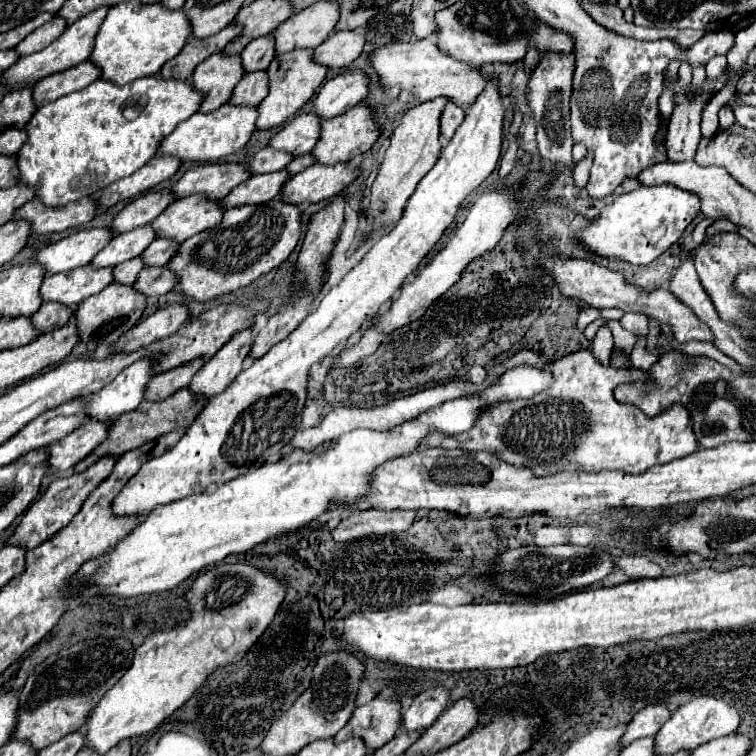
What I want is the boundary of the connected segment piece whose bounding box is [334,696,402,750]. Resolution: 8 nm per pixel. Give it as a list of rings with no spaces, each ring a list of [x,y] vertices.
[[[376,696],[368,704],[358,706],[350,722],[336,734],[336,742],[352,736],[360,736],[368,748],[376,750],[384,746],[398,730],[402,722],[402,704],[390,696]]]

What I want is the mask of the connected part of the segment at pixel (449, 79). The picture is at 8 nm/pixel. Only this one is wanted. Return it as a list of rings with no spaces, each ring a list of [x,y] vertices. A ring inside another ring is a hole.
[[[432,38],[416,40],[408,44],[382,46],[372,54],[372,66],[378,72],[384,88],[392,88],[400,84],[402,90],[414,92],[422,102],[444,96],[458,106],[470,106],[488,82],[488,78],[482,76],[476,66],[444,54]]]

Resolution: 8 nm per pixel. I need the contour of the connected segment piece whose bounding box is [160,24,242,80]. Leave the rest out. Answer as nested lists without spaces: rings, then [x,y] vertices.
[[[230,24],[224,30],[220,30],[216,36],[208,36],[208,38],[190,38],[188,44],[184,46],[184,50],[172,58],[170,62],[166,62],[160,70],[160,74],[164,78],[176,78],[176,80],[188,80],[188,76],[192,76],[194,68],[204,62],[208,56],[222,52],[226,48],[226,44],[230,40],[234,40],[238,34],[242,32],[240,24]]]

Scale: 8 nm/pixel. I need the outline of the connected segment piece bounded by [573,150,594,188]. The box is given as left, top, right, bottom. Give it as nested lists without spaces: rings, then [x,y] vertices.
[[[588,150],[585,158],[577,163],[573,170],[573,179],[576,186],[583,188],[588,183],[590,168],[593,164],[593,152]]]

